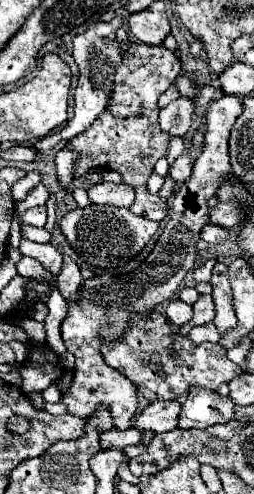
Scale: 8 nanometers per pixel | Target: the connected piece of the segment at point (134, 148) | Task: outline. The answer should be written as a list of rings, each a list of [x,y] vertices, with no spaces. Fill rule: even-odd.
[[[126,42],[122,44],[122,60],[120,64],[114,68],[114,88],[112,92],[108,94],[108,104],[106,104],[106,110],[90,124],[90,128],[86,128],[82,134],[70,138],[66,142],[66,146],[70,150],[74,150],[78,154],[78,162],[74,164],[74,176],[76,178],[82,178],[86,174],[88,168],[108,168],[108,170],[116,170],[122,174],[124,182],[130,184],[132,188],[136,188],[136,202],[130,206],[130,210],[142,218],[148,218],[148,220],[156,220],[156,222],[162,222],[168,214],[168,202],[160,196],[152,196],[146,188],[146,180],[150,178],[152,170],[154,170],[154,164],[164,158],[168,154],[168,140],[170,140],[170,134],[164,132],[158,124],[158,112],[160,108],[156,106],[158,98],[162,92],[166,92],[174,78],[180,74],[180,60],[176,54],[172,54],[170,50],[166,50],[164,46],[146,46],[142,42]]]

